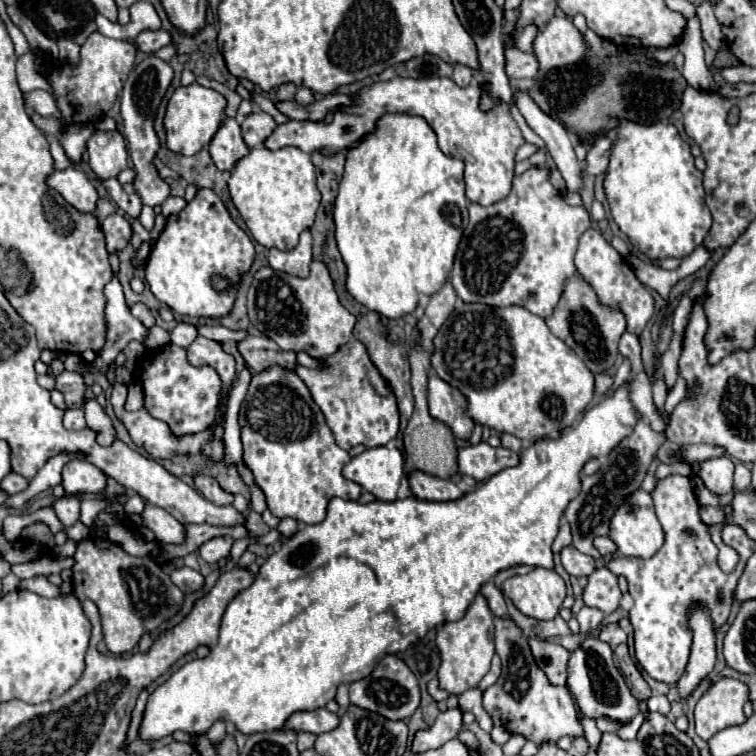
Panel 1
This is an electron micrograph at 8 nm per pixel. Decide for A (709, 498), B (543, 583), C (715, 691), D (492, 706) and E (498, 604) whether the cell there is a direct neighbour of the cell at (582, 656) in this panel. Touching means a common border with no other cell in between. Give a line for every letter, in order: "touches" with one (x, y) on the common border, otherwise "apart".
A: apart
B: apart
C: apart
D: touches (569, 693)
E: apart

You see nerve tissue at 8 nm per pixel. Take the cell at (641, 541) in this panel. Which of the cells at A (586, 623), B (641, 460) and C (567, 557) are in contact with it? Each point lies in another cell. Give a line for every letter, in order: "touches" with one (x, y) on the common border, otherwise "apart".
A: apart
B: touches (617, 509)
C: apart

